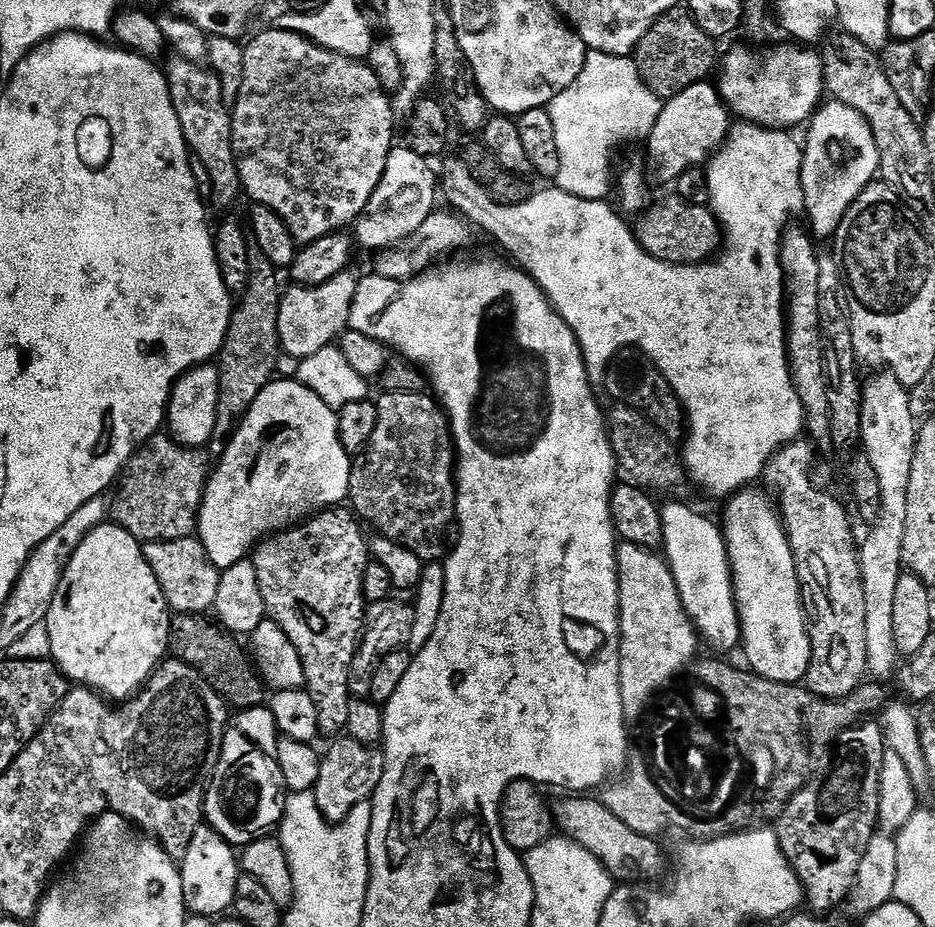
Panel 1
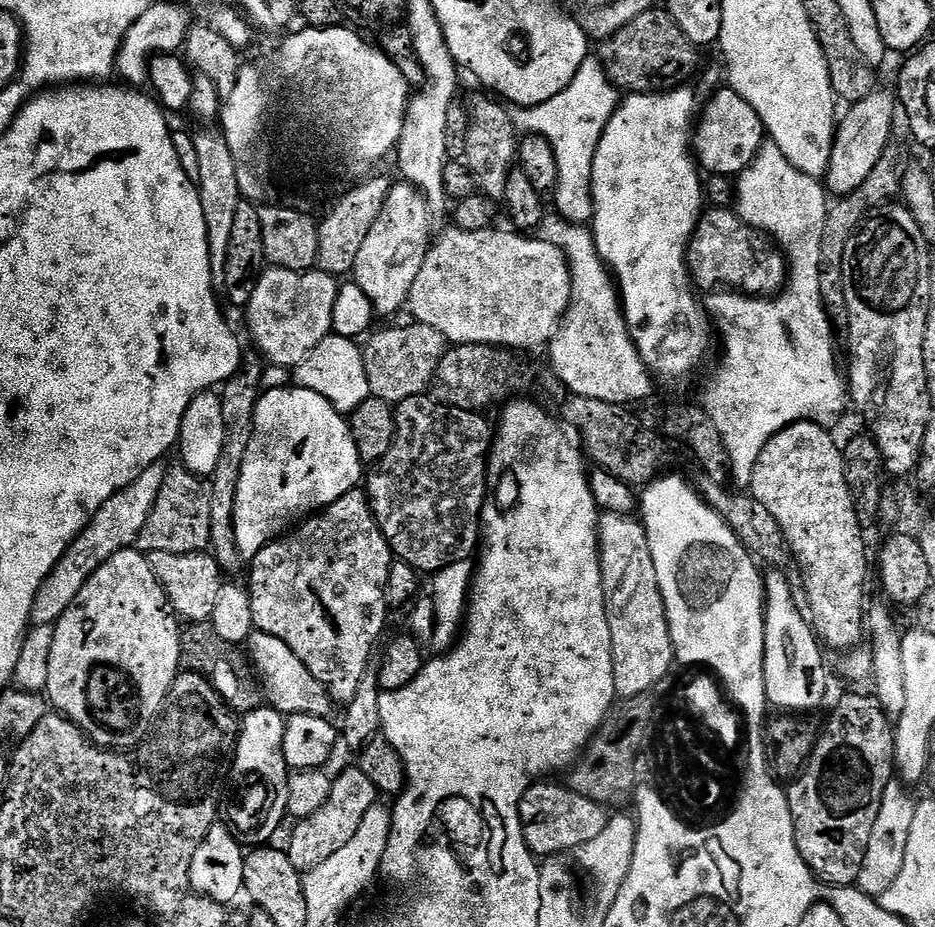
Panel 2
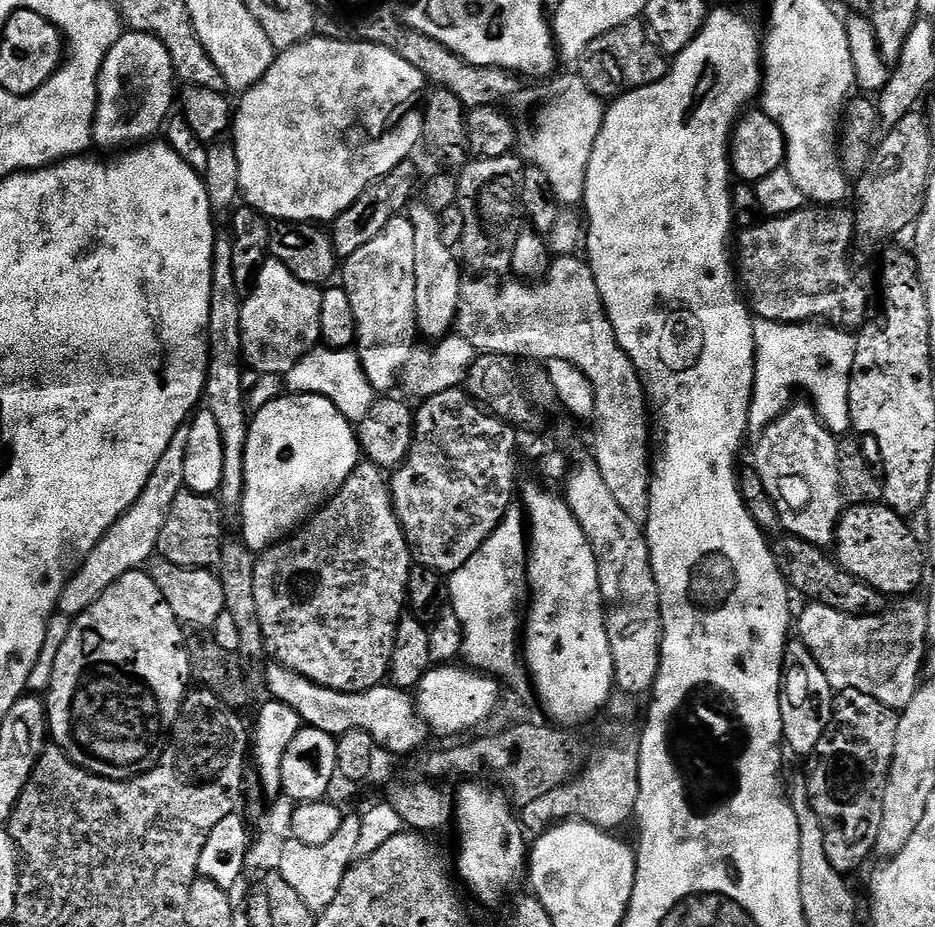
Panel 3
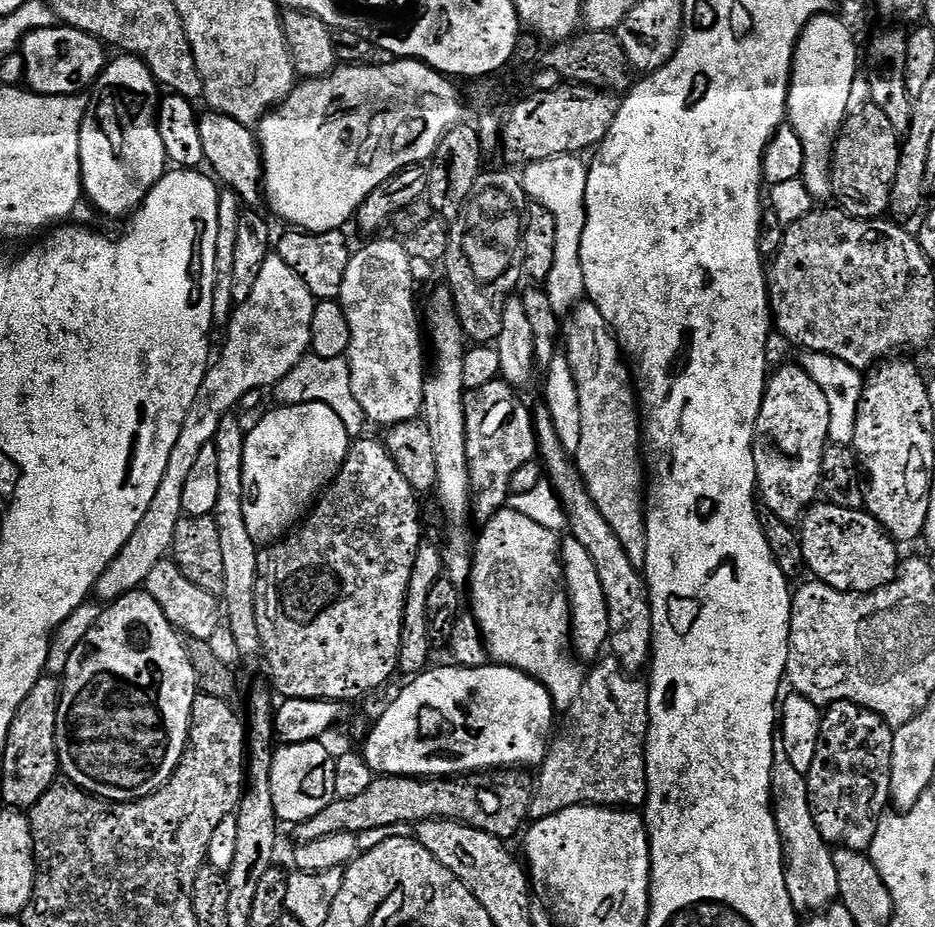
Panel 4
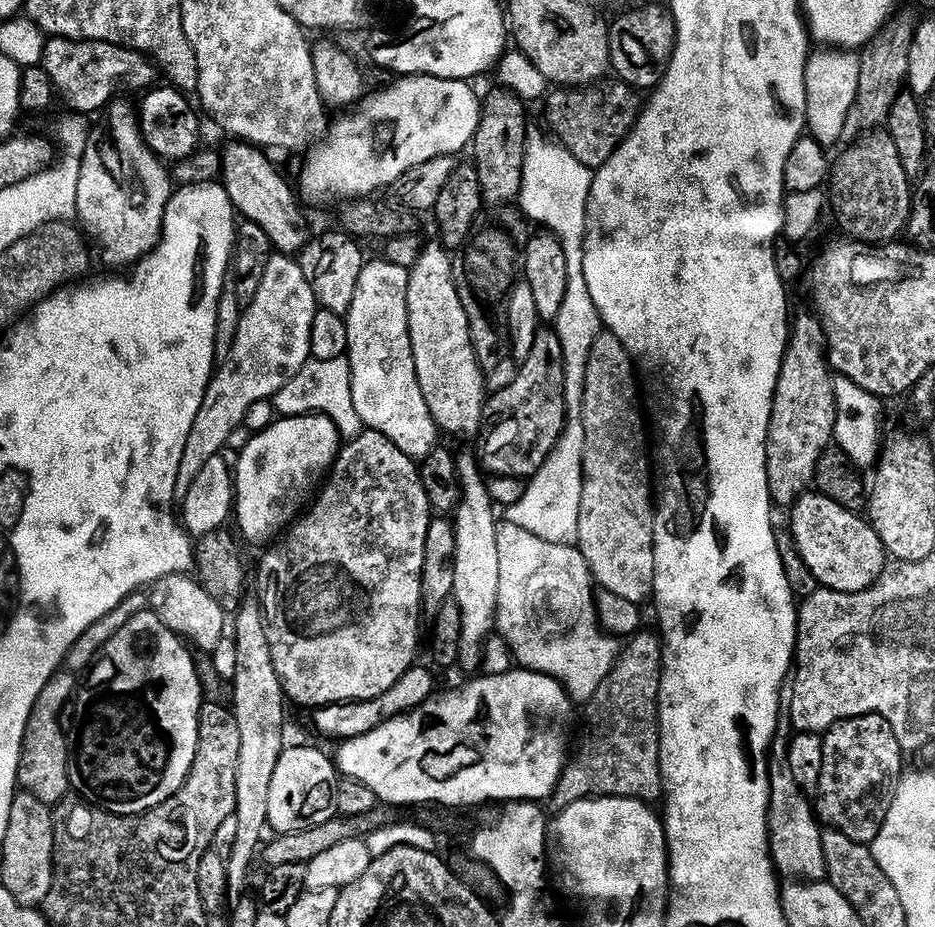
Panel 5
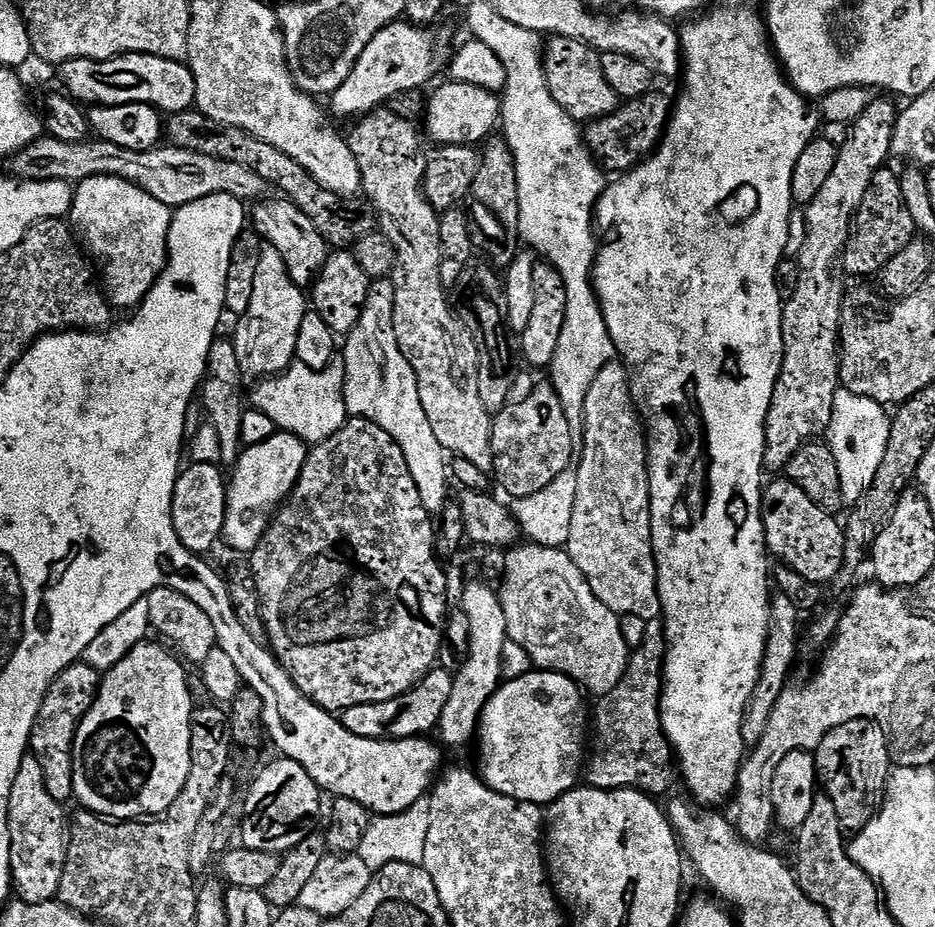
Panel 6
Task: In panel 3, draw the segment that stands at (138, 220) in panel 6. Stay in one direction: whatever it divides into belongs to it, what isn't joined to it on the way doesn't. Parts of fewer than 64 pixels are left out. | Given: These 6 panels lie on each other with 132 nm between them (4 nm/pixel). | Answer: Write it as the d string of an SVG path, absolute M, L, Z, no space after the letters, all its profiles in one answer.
M125 31L106 54L100 71L100 97L96 107L96 121L92 124L93 141L104 148L116 148L112 150L124 150L151 141L155 137L152 135L159 128L161 131L165 127L172 112L172 80L176 79L177 74L172 69L172 53L159 36L151 32Z

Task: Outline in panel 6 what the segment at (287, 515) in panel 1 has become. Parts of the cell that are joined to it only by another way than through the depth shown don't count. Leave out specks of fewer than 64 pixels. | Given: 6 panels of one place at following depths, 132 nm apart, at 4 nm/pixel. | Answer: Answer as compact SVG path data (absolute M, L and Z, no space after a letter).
M279 430L266 441L250 445L241 451L228 484L223 543L228 543L234 551L244 554L250 554L256 549L271 526L272 517L291 496L302 474L302 466L306 466L309 451L309 445L302 438Z

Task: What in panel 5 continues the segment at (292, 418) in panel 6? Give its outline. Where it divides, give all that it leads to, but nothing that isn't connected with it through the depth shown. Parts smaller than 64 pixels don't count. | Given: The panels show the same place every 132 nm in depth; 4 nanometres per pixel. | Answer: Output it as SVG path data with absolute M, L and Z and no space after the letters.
M347 355L333 360L309 359L308 363L298 370L298 374L274 397L275 411L281 417L307 416L315 414L332 420L341 437L351 438L360 435L362 425L358 410L354 410L352 398L352 371L348 365Z

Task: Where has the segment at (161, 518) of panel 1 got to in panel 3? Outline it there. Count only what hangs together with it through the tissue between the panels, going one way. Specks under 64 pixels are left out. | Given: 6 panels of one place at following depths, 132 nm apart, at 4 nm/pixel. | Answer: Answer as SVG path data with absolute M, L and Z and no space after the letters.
M187 490L180 492L170 506L166 526L158 538L156 551L159 559L174 562L183 568L215 569L220 563L220 545L225 541L225 517L216 496L199 496Z

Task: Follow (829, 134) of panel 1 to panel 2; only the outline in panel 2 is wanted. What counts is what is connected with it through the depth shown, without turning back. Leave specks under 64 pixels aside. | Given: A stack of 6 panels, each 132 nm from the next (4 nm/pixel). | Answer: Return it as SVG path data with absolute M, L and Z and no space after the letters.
M883 90L871 92L866 98L855 101L852 108L835 125L835 136L833 138L833 152L830 154L829 168L826 175L826 188L833 197L843 198L849 196L866 178L870 178L870 170L878 166L878 158L890 146L888 140L892 136L892 123L898 116L898 100Z

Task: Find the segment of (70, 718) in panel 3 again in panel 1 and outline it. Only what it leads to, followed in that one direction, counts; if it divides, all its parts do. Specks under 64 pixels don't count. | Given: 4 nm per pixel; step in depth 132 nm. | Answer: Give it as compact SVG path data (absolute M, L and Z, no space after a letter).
M105 522L94 530L90 530L90 534L86 534L86 538L82 538L79 546L72 551L70 562L62 574L62 582L58 582L58 590L54 594L54 602L50 606L46 621L50 630L51 659L59 666L61 672L68 677L73 685L90 688L92 691L100 693L109 702L131 700L143 688L144 684L152 676L152 673L160 667L165 657L169 655L170 645L168 639L172 629L172 617L173 613L170 611L166 598L162 594L162 586L158 586L158 578L154 578L154 570L150 570L150 562L146 562L141 541L135 540L119 524Z

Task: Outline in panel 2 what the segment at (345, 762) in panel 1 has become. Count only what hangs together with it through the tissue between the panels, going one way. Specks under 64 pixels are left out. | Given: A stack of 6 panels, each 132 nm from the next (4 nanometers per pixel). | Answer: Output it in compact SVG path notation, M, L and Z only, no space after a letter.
M359 766L348 768L332 781L330 798L326 798L326 806L322 810L314 810L314 814L299 821L292 832L292 841L286 844L286 851L290 862L297 870L311 870L326 862L330 854L338 854L354 834L358 834L358 826L362 826L362 818L366 818L366 810L370 810L378 803L378 793L374 782L362 774Z

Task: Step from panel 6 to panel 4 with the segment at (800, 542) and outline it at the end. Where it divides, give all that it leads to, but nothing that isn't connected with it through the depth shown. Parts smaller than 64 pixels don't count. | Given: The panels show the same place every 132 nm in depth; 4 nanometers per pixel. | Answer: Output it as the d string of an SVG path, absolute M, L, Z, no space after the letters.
M816 502L811 505L805 511L802 517L802 525L804 524L804 528L801 527L799 529L800 533L800 541L802 542L802 550L804 551L804 563L806 565L807 571L810 573L813 572L815 579L819 581L821 584L829 584L834 590L838 590L839 592L873 592L874 590L878 590L882 586L886 586L890 582L894 582L896 580L896 573L902 564L902 556L899 556L896 553L896 548L898 549L897 541L893 540L891 536L885 532L884 527L877 522L877 520L869 514L866 510L846 510L842 506L838 506L837 504L830 504L827 502Z

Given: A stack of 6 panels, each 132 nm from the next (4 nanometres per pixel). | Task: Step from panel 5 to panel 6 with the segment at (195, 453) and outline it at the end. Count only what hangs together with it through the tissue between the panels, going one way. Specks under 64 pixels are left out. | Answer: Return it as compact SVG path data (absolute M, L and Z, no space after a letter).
M265 243L262 258L258 258L258 271L254 278L254 294L250 298L250 310L236 323L234 343L238 354L240 372L249 381L259 382L269 376L285 372L296 360L298 329L306 311L306 292L290 278L282 254L274 246Z

